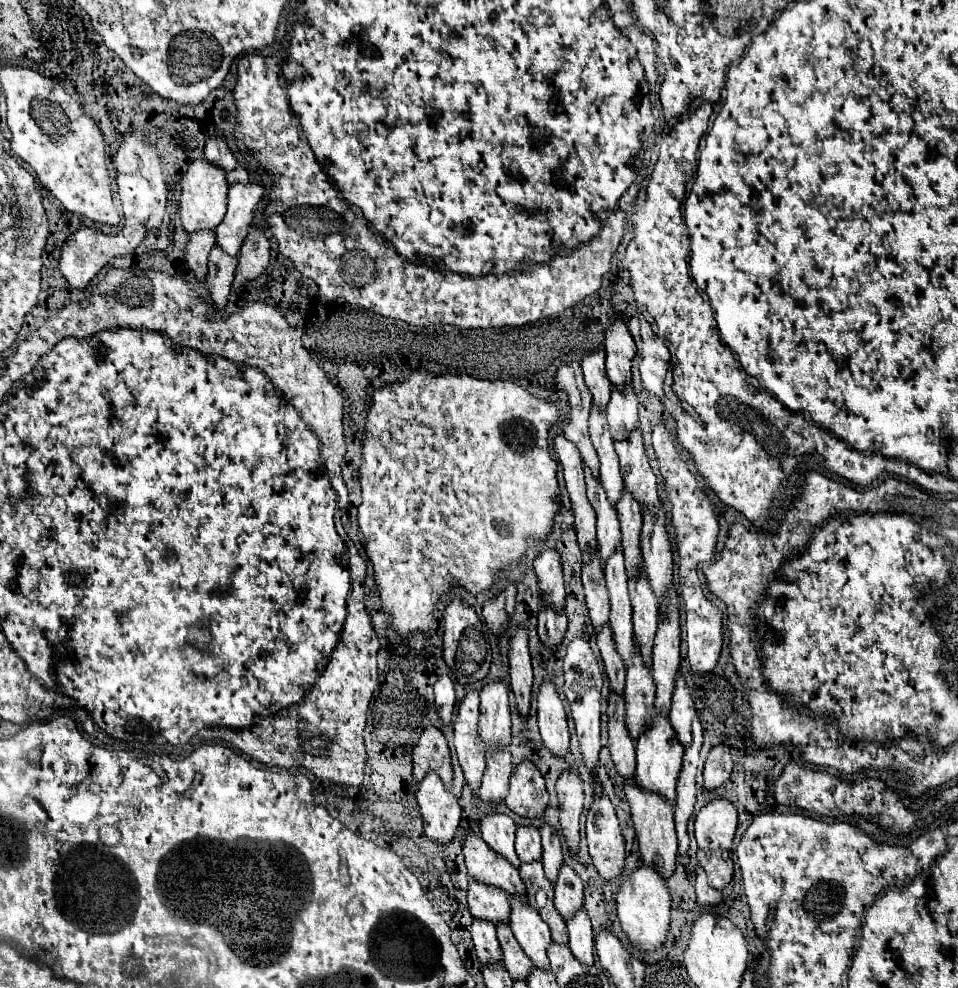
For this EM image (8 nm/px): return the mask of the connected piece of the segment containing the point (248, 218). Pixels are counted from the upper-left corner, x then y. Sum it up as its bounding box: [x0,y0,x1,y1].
[216,180,264,256]

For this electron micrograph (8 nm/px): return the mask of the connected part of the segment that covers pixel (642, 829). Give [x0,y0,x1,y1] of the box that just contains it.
[624,780,678,876]

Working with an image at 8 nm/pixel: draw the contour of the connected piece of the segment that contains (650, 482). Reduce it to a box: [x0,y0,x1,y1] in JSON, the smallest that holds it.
[616,428,658,506]

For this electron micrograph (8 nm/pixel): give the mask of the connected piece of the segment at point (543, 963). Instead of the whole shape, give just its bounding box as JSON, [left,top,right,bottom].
[510,896,552,968]

